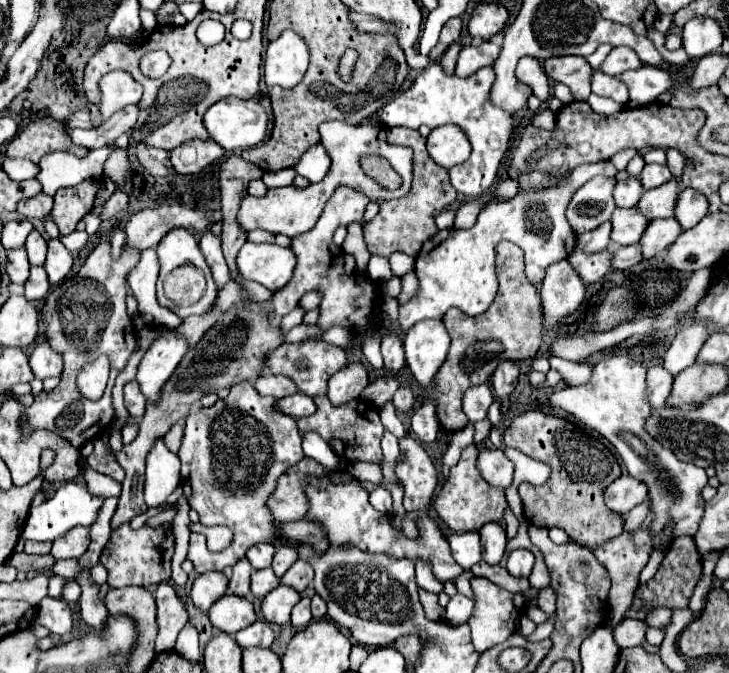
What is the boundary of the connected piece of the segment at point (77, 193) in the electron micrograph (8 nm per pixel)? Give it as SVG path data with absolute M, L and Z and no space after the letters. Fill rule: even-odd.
M84 181L78 187L58 189L54 195L52 217L62 235L70 235L76 229L76 223L92 209L98 185L94 181Z

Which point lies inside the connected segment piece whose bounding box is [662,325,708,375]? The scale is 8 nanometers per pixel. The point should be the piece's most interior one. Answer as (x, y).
(682, 352)

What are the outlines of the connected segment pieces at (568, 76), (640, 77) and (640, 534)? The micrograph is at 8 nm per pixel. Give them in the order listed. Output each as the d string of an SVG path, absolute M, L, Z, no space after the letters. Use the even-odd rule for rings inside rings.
M556 57L544 61L544 71L550 79L570 87L574 99L586 101L590 95L592 67L584 57Z
M644 65L634 71L626 71L620 75L620 79L630 89L630 101L636 103L652 103L658 99L660 93L672 89L674 75L668 69Z
M648 527L638 529L634 533L622 533L620 537L600 545L598 549L592 549L594 555L598 557L600 563L604 563L604 567L610 573L612 579L612 591L608 593L608 607L610 607L610 619L608 619L608 627L614 629L626 615L628 607L632 605L632 597L638 589L638 581L640 581L640 571L644 569L644 565L650 559L650 551L652 551L652 539L648 533Z

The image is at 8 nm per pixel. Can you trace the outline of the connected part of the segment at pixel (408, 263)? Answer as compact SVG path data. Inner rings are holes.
M396 253L388 261L390 261L392 273L410 273L414 269L414 259L408 257L406 253Z

